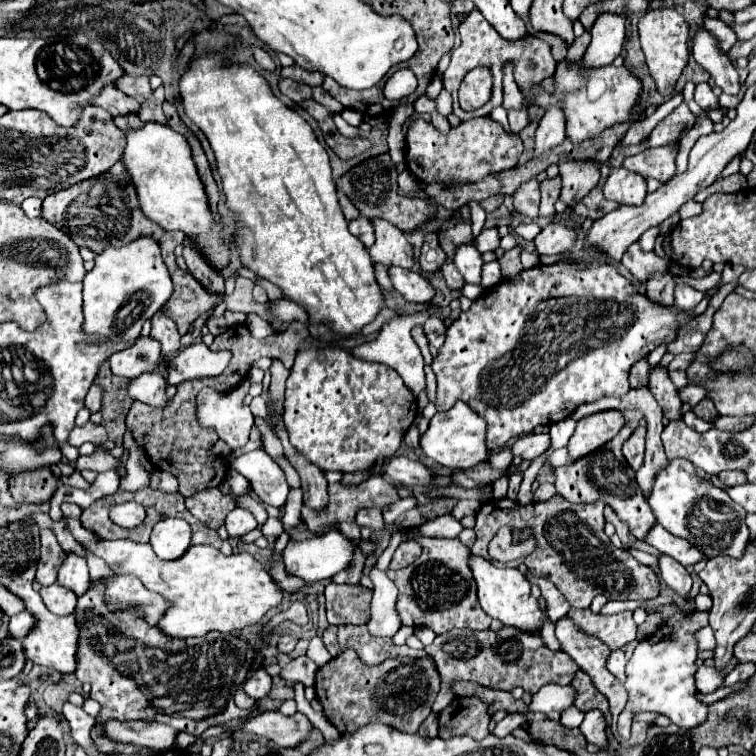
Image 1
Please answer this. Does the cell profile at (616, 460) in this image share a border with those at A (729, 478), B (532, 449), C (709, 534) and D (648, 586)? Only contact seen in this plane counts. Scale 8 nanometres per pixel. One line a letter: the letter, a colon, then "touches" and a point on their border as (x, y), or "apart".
A: apart
B: apart
C: touches (652, 510)
D: touches (574, 502)

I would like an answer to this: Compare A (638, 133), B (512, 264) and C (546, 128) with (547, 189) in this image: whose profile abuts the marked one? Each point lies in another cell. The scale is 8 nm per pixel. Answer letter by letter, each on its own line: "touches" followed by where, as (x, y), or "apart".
A: apart
B: apart
C: apart

